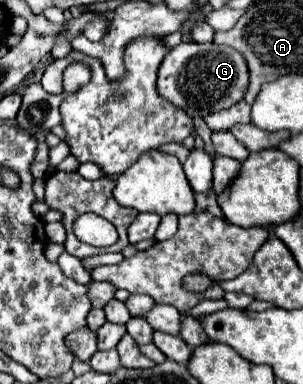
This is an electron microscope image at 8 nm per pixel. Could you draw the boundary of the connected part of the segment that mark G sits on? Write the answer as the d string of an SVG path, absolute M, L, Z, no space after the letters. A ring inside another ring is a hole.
M182 42L172 48L158 68L158 92L170 104L182 108L190 116L208 116L230 108L244 98L248 88L248 68L240 52L230 46Z

